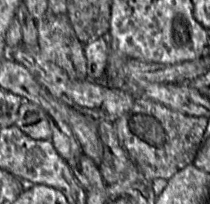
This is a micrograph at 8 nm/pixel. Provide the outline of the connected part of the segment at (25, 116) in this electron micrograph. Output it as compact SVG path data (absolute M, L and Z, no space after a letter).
M23 99L18 108L16 125L34 139L51 140L52 131L48 114L42 107L26 99Z

